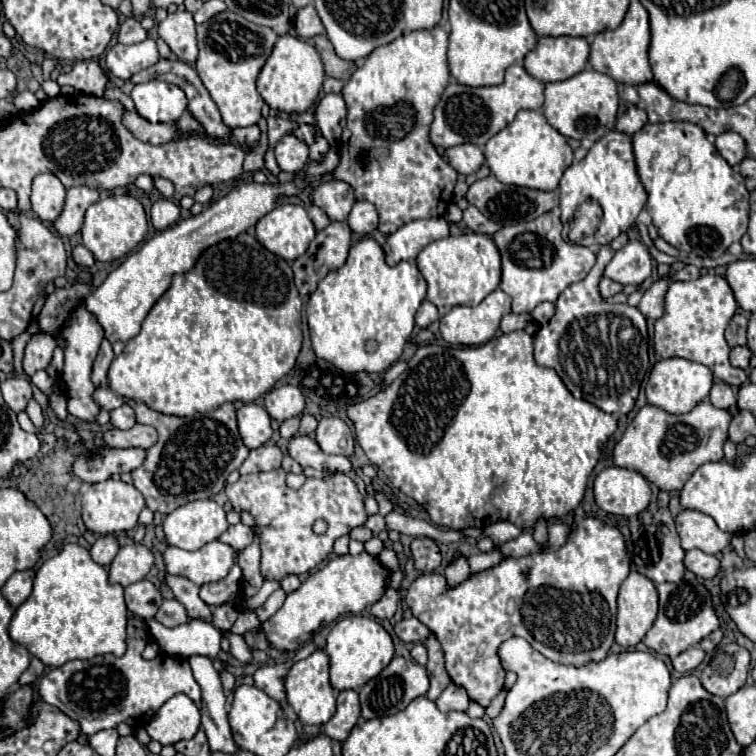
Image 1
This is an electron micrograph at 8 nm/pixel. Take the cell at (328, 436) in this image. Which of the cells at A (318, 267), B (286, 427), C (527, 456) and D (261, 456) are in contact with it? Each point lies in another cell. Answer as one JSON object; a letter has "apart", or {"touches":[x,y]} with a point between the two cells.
{"A":"apart","B":"apart","C":{"touches":[350,426]},"D":"apart"}

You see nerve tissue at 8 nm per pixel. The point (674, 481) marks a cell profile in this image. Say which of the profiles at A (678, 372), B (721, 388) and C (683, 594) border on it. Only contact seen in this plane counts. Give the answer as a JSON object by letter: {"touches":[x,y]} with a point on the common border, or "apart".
{"A":{"touches":[676,414]},"B":{"touches":[718,407]},"C":"apart"}

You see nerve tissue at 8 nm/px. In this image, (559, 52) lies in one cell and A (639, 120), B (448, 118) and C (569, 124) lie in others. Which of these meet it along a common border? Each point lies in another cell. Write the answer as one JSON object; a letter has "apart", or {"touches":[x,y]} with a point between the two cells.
{"A":"apart","B":{"touches":[530,74]},"C":{"touches":[568,77]}}

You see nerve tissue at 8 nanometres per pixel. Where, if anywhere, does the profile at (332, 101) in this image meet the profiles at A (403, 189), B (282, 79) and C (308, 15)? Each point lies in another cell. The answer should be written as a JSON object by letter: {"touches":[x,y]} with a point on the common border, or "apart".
{"A":{"touches":[344,121]},"B":{"touches":[317,99]},"C":"apart"}

